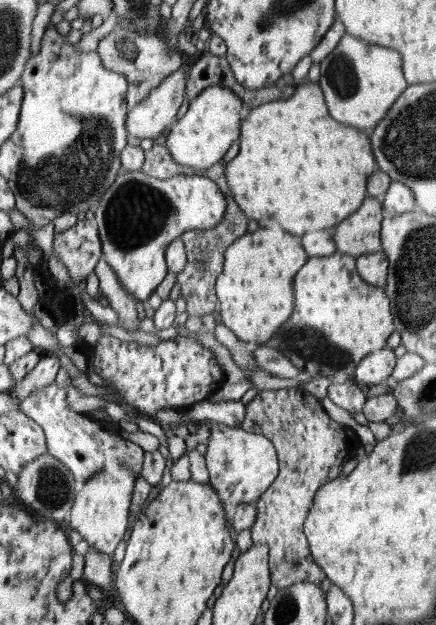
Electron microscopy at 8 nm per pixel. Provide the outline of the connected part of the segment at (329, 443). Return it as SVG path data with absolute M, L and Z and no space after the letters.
M298 388L284 390L258 391L258 394L245 406L245 419L241 422L242 430L258 433L268 438L276 447L279 460L279 473L274 482L257 500L257 519L251 529L254 545L269 546L269 571L271 581L280 590L295 582L313 582L320 584L327 576L313 560L309 542L304 532L304 521L310 514L316 491L326 482L335 480L342 474L342 467L355 458L357 450L364 445L358 439L356 431L350 426L336 422L328 416L323 403L307 392Z

